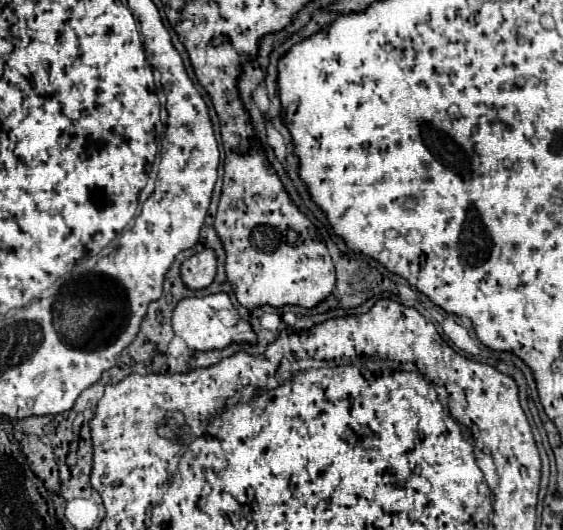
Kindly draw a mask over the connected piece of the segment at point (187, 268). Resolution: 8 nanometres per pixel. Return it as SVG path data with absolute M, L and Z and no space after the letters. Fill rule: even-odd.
M203 249L181 263L181 279L189 289L205 289L215 279L217 259L211 249Z

